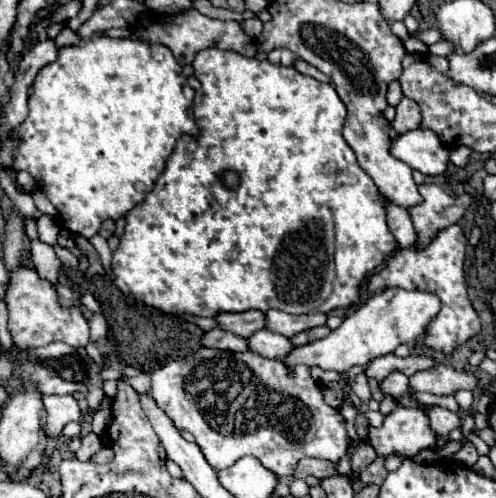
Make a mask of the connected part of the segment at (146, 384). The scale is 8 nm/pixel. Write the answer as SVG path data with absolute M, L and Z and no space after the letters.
M141 372L137 378L127 378L127 382L139 392L149 392L151 388L150 376L145 372Z

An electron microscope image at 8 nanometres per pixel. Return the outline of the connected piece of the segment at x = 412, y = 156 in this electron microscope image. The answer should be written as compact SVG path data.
M427 128L397 136L391 144L391 154L425 176L439 176L449 168L449 148Z

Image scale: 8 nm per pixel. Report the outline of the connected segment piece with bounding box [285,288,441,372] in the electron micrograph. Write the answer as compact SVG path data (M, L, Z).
M387 288L375 294L371 300L367 300L353 314L349 314L345 322L329 336L315 340L307 346L295 348L285 358L285 364L287 366L307 364L307 366L319 366L323 370L335 370L335 372L347 372L355 364L367 366L371 360L391 354L401 344L415 346L415 342L425 334L429 322L439 314L439 310L441 310L441 300L431 292L423 292L423 290L409 292L403 288Z

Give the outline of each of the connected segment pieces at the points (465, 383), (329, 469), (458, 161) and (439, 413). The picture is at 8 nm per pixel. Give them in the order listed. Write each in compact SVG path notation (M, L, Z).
M445 364L427 372L417 372L409 380L413 390L431 392L437 396L453 396L459 390L475 390L479 384L479 378L471 370L457 370Z
M301 460L297 470L295 470L295 478L307 478L307 476L315 476L319 480L329 478L335 472L335 464L327 464L325 460Z
M457 146L453 152L451 152L451 162L455 164L455 166L467 166L467 162L469 162L469 156L471 156L471 148L467 148L467 146Z
M431 406L429 418L431 418L431 428L433 428L433 432L437 432L437 436L449 434L453 428L461 426L459 416L447 408L441 408L441 406Z

